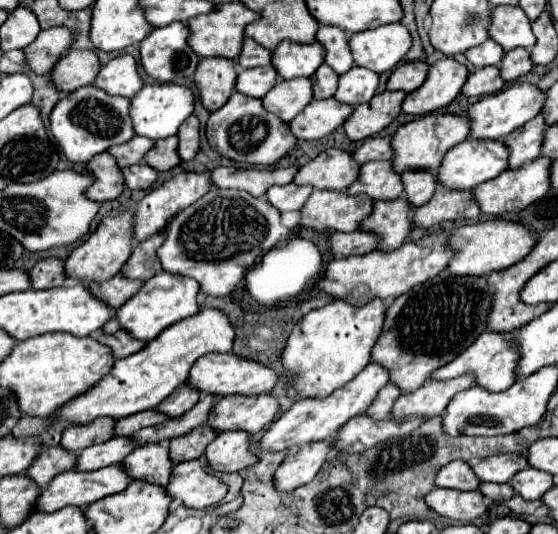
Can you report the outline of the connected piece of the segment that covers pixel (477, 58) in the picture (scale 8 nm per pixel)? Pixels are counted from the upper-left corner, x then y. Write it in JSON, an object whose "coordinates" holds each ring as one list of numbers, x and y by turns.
{"coordinates":[[488,39,486,43,480,43,478,47,472,47,464,55,474,67,480,69,480,67,488,67,488,65,500,65,500,61,504,57,504,49,498,43,494,43,492,39]]}

